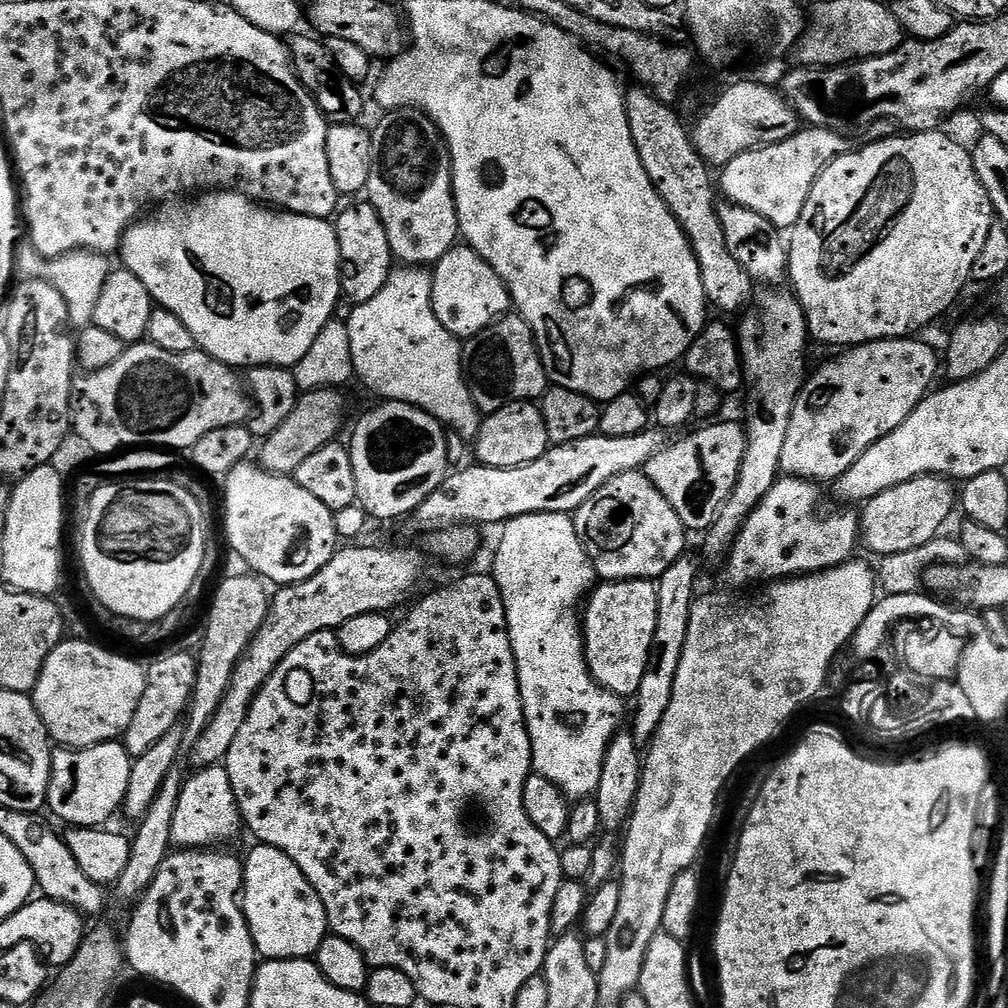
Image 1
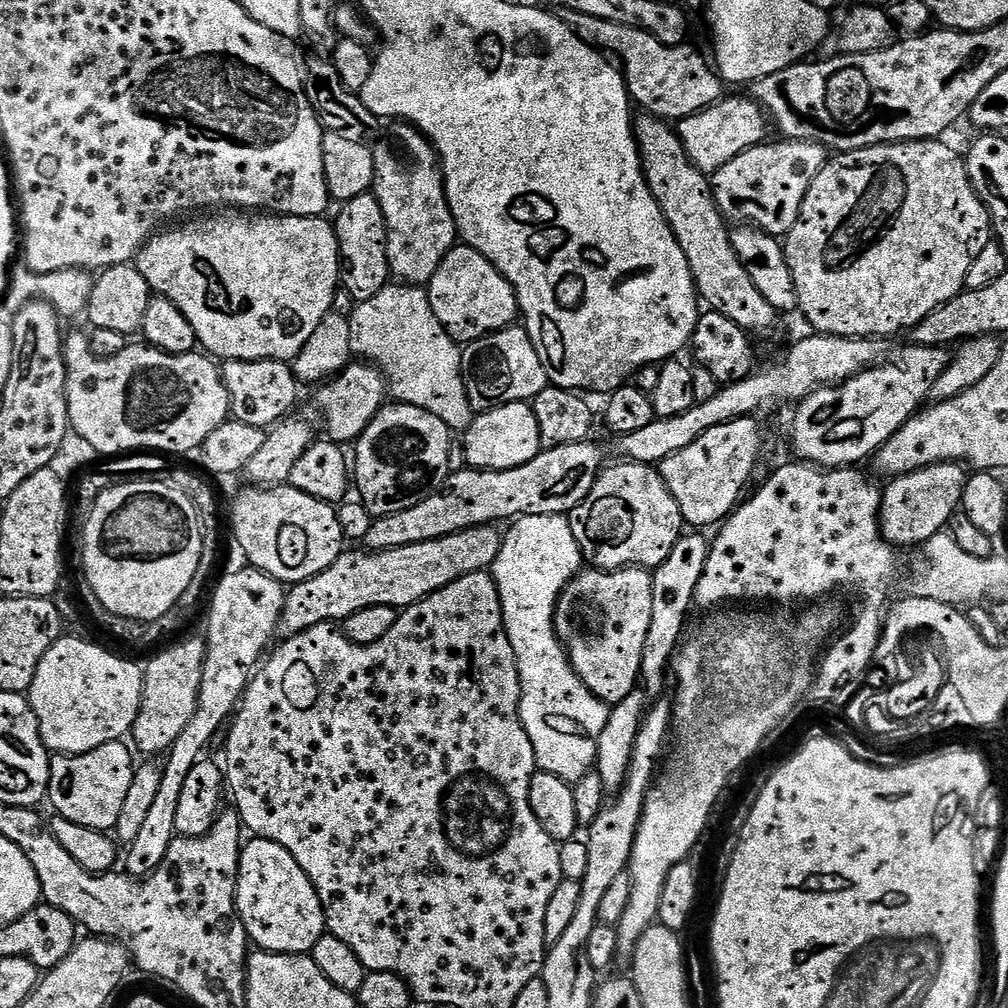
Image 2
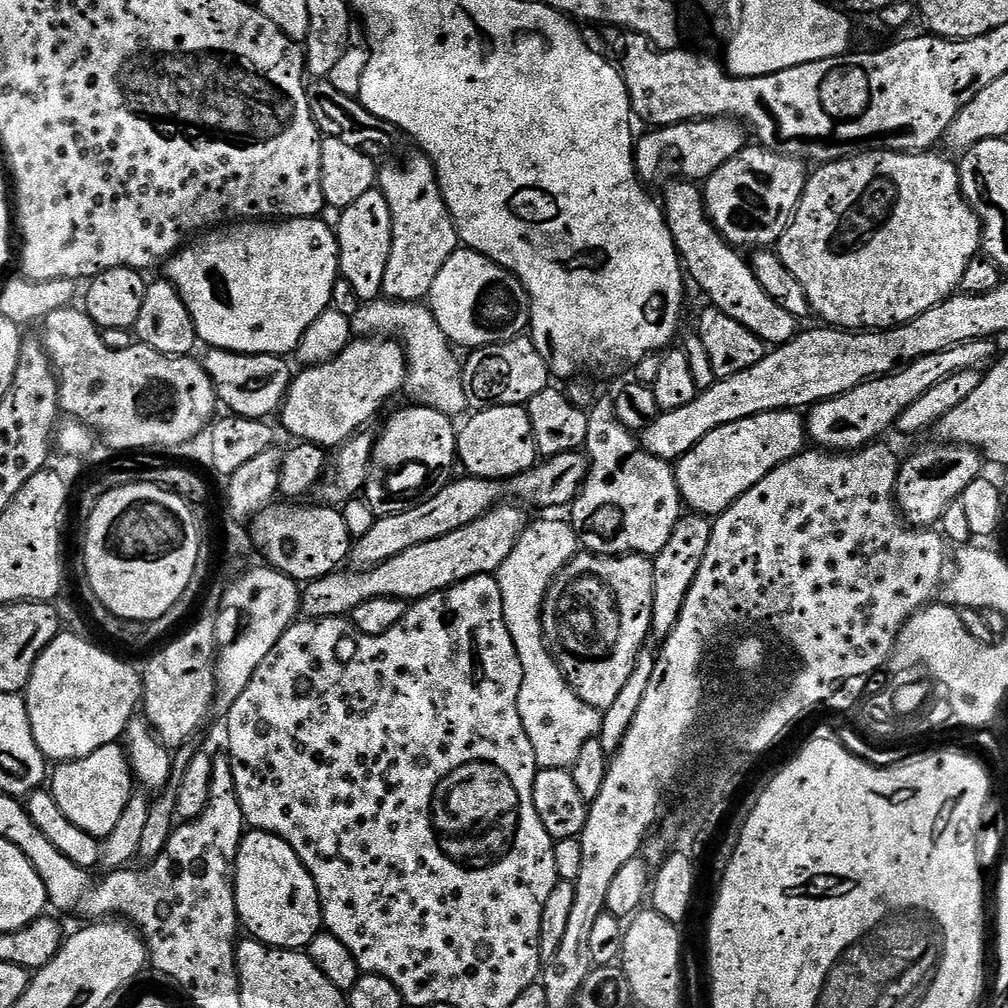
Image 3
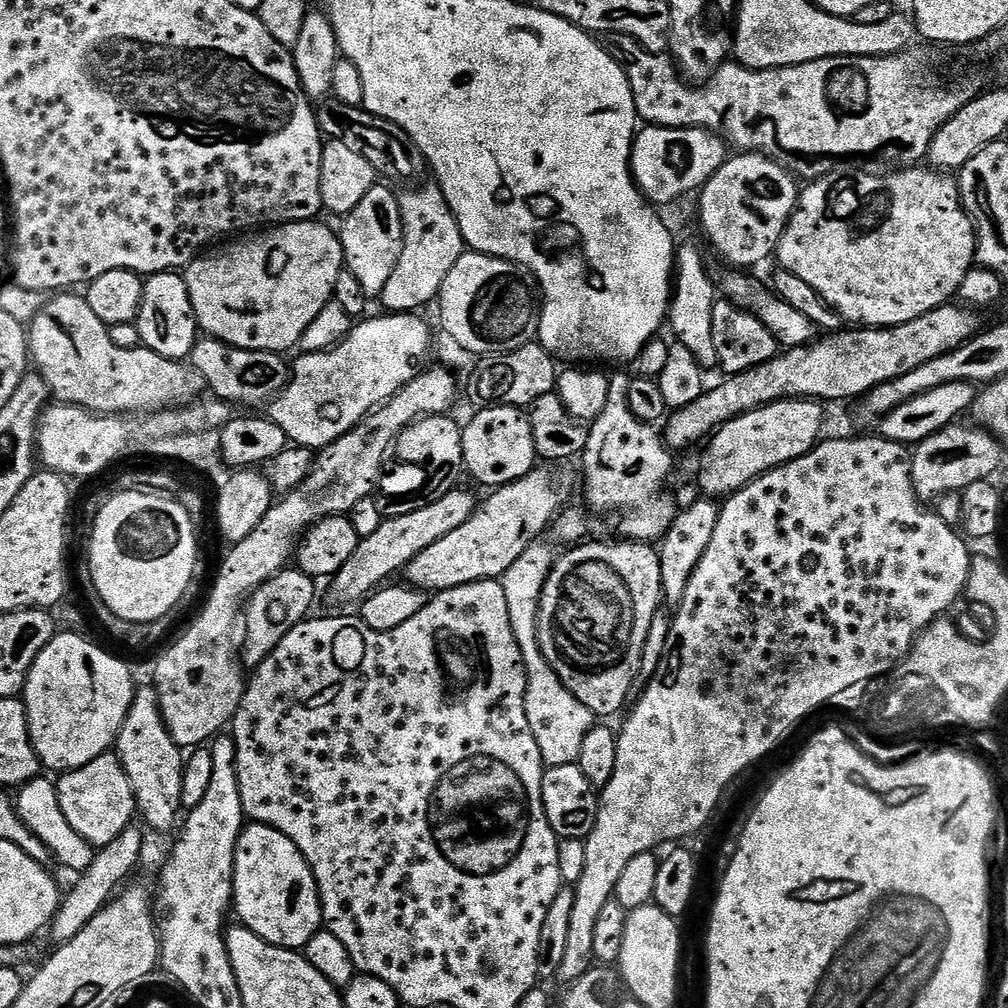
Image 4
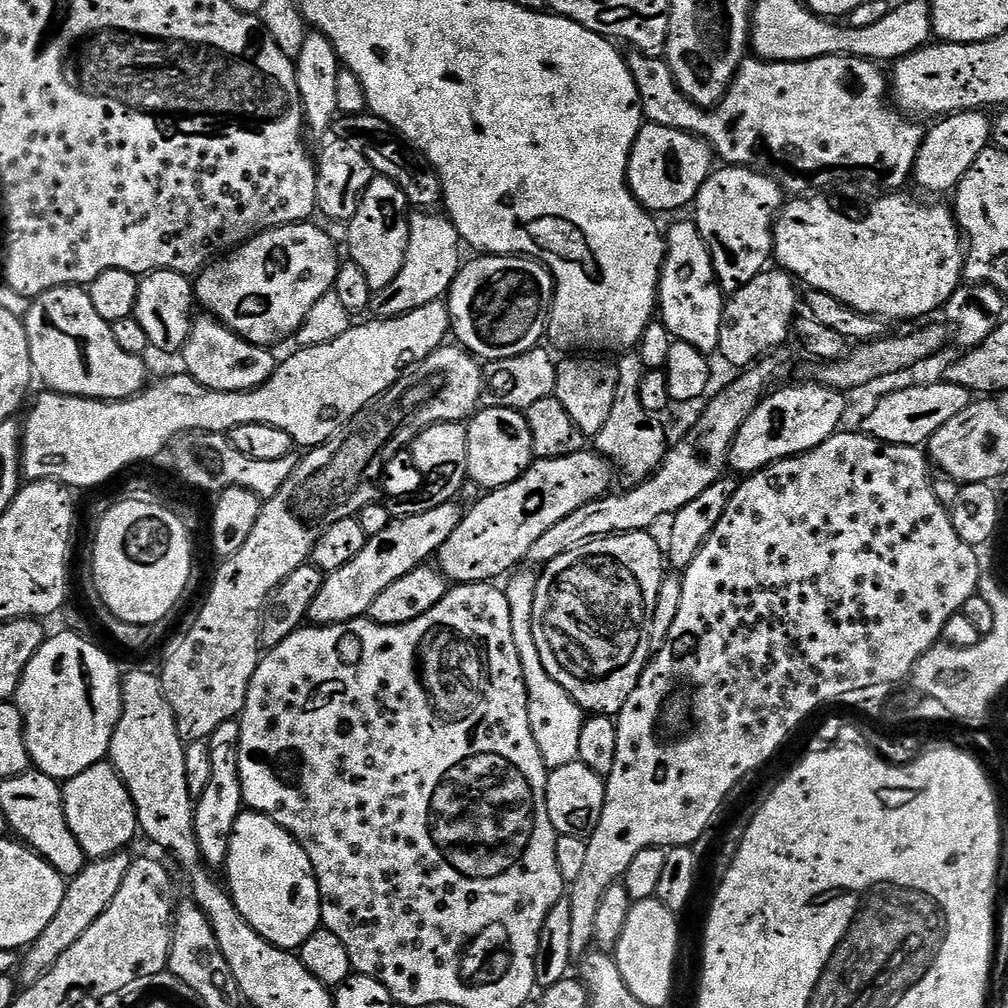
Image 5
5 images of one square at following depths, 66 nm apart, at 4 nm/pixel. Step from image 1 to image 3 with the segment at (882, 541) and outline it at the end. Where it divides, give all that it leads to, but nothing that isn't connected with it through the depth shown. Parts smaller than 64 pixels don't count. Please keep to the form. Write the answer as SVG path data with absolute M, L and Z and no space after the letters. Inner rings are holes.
M963 446L940 447L944 448L928 448L909 460L905 459L901 463L900 474L896 480L896 503L900 515L918 528L931 529L939 525L947 507L964 495L970 482L979 480L982 476L982 460L973 449Z

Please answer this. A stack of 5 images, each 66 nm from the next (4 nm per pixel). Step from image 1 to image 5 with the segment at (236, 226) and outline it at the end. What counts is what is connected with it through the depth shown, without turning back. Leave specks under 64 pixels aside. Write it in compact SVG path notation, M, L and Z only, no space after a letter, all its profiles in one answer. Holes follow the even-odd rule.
M305 222L303 224L287 224L281 228L271 228L268 232L260 232L252 240L247 240L239 248L233 248L231 252L221 255L212 261L203 272L195 277L194 287L196 290L196 298L201 308L207 315L215 316L217 320L221 320L226 327L238 333L242 339L249 340L251 344L261 346L273 346L272 344L280 344L283 340L291 341L295 337L296 332L302 326L302 322L306 318L306 314L310 314L310 310L314 306L314 302L318 302L318 298L322 298L325 294L333 291L336 282L336 276L339 273L342 256L336 253L336 244L316 225L316 222Z

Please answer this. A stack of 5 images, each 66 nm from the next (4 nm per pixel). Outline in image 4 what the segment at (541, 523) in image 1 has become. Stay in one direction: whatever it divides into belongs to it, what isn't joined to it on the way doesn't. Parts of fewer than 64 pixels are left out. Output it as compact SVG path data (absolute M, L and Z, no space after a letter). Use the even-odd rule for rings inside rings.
M537 542L531 544L506 570L502 578L506 590L506 610L510 610L510 626L514 630L514 638L520 647L524 659L524 673L528 675L526 686L526 718L530 722L530 730L534 734L534 742L538 742L538 750L542 754L548 768L566 766L579 761L582 754L582 741L594 726L592 712L566 690L566 686L558 678L558 674L546 662L540 653L540 644L536 640L536 610L540 592L544 588L548 576L552 573L554 555L551 543Z

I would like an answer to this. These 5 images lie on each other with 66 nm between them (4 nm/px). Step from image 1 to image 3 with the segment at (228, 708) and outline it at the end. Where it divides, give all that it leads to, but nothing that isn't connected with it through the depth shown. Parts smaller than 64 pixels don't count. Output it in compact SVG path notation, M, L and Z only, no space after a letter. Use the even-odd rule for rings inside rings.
M504 502L491 508L482 518L462 526L442 538L410 546L402 554L394 554L386 562L374 568L363 570L337 570L321 580L313 580L300 593L301 613L309 620L323 620L325 616L347 617L362 602L374 598L394 598L405 602L415 602L435 592L444 592L453 584L461 584L475 576L494 574L510 558L510 550L528 527L529 517L524 517L525 509L512 502Z

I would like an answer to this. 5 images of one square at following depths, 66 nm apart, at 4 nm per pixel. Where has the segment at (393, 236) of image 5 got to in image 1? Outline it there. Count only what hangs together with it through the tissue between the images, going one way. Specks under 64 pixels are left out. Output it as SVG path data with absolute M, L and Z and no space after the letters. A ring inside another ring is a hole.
M361 202L343 212L344 209L334 220L340 247L340 290L343 299L352 305L365 304L386 286L388 275L394 270L394 257L382 218L372 204Z

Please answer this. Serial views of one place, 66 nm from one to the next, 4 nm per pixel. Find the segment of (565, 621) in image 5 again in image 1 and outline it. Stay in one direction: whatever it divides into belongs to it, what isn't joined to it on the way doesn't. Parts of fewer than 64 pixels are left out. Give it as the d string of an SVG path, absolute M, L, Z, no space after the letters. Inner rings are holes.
M609 580L591 589L582 608L584 659L594 679L615 696L635 697L642 686L657 616L656 580Z

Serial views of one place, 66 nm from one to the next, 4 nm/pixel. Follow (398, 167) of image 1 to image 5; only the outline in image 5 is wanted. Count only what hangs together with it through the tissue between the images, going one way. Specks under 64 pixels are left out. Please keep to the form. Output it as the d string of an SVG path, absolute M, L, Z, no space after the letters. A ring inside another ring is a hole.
M436 210L413 211L408 217L406 262L402 262L398 278L394 278L390 286L371 297L371 315L389 320L410 310L418 310L418 306L426 306L426 302L444 300L462 267L460 248L462 249L460 235L447 215Z

